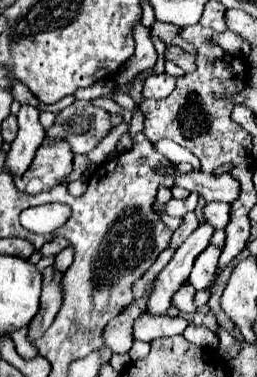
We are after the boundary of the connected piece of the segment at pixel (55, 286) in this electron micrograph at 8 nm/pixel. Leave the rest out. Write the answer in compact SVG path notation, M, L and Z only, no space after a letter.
M49 266L43 270L43 294L41 294L41 304L39 304L39 312L35 314L35 318L29 324L29 340L39 336L43 330L47 330L61 306L61 274Z

